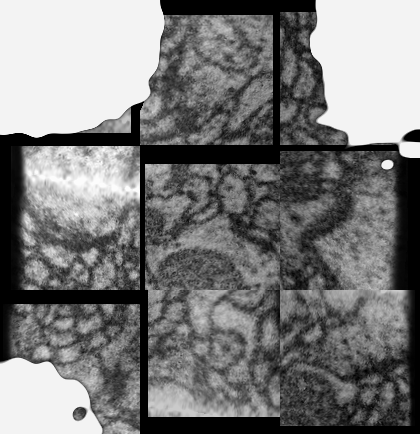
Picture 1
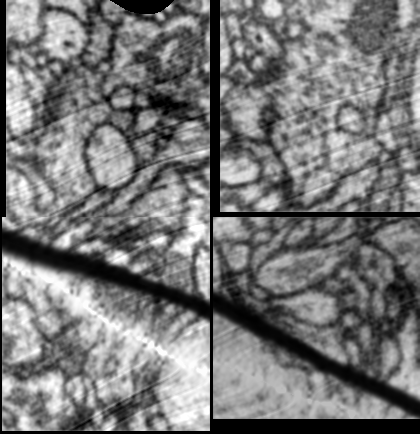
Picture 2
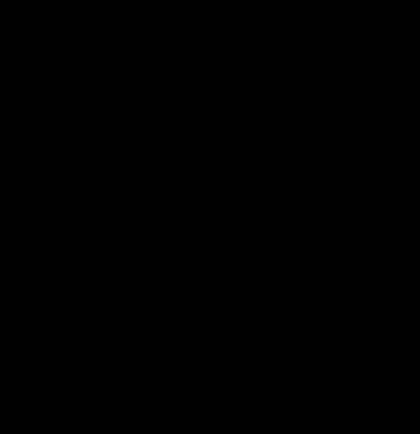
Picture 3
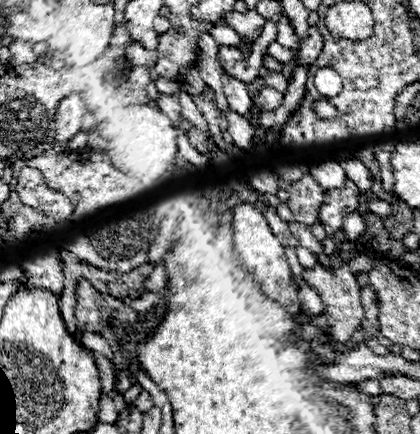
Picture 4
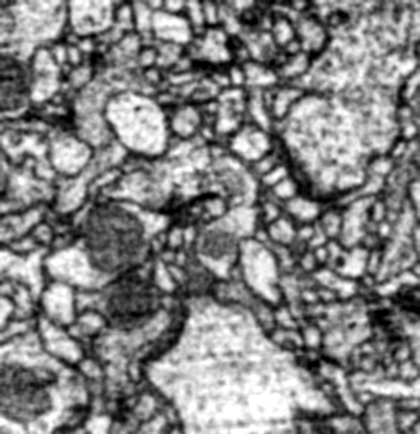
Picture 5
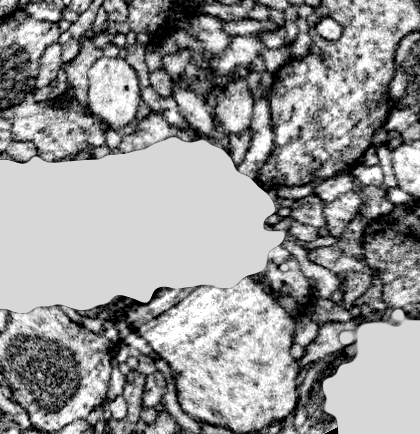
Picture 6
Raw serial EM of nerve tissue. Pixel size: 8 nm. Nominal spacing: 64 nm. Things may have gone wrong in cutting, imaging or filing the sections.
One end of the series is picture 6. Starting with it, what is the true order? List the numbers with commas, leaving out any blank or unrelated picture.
6, 4, 1, 5, 2

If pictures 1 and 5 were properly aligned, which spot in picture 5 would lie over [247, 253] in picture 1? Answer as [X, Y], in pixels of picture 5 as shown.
[59, 370]

